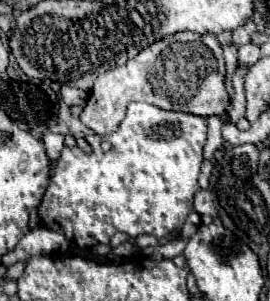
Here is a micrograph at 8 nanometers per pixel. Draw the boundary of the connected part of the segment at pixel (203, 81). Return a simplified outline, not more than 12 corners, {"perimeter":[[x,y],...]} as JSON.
{"perimeter":[[174,33],[98,75],[80,121],[110,135],[132,101],[230,111],[216,35]]}

